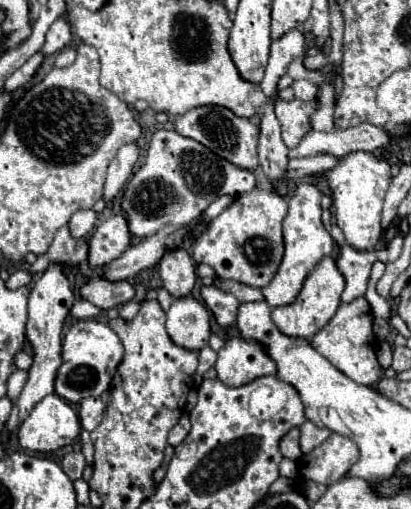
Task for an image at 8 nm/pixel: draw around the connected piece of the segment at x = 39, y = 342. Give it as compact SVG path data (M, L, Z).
M50 264L44 274L32 284L32 292L28 298L28 322L26 322L26 334L34 348L34 364L30 368L28 382L24 384L22 394L16 400L18 406L18 420L22 422L26 414L48 394L54 394L54 378L58 374L58 366L62 364L62 328L64 318L68 316L70 308L74 304L74 294L70 280L64 274L62 264Z

